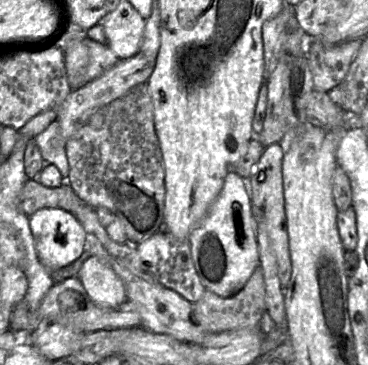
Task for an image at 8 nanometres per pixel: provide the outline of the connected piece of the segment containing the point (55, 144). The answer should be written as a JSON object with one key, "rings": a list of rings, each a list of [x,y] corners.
{"rings":[[[53,121],[35,137],[35,142],[40,149],[44,163],[55,165],[65,181],[67,179],[69,165],[65,145],[60,140],[59,129],[58,121]]]}

